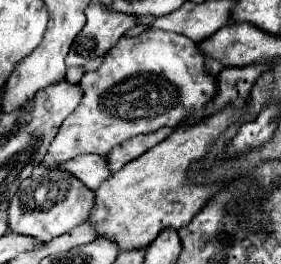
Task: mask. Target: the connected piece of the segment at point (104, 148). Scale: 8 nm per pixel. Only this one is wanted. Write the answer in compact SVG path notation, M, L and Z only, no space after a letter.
M143 31L143 33L137 35L137 37L121 37L121 39L117 41L117 45L103 57L103 63L99 65L99 69L85 73L85 75L81 77L79 85L81 85L81 91L83 91L81 103L79 103L79 107L61 123L61 127L59 127L53 143L49 145L49 151L47 151L47 155L43 157L43 161L41 161L41 163L47 165L47 167L57 167L61 161L73 159L73 157L77 157L77 155L81 155L81 153L97 153L97 155L103 155L103 153L109 153L115 145L121 145L123 141L127 141L127 139L131 139L131 137L135 137L135 135L153 133L153 131L157 131L157 129L161 129L161 127L177 127L187 115L191 115L193 111L203 109L205 103L209 101L209 97L213 97L213 75L207 75L207 73L205 73L205 69L203 69L203 57L201 57L201 53L197 53L197 45L195 45L189 37L185 37L185 35L167 33L167 31Z

